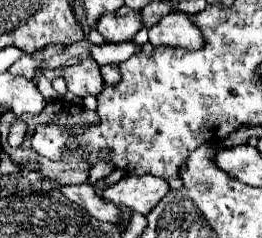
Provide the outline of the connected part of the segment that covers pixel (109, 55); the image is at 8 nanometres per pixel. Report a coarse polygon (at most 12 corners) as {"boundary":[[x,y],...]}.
{"boundary":[[135,42],[93,46],[97,64],[125,62],[137,50]]}

